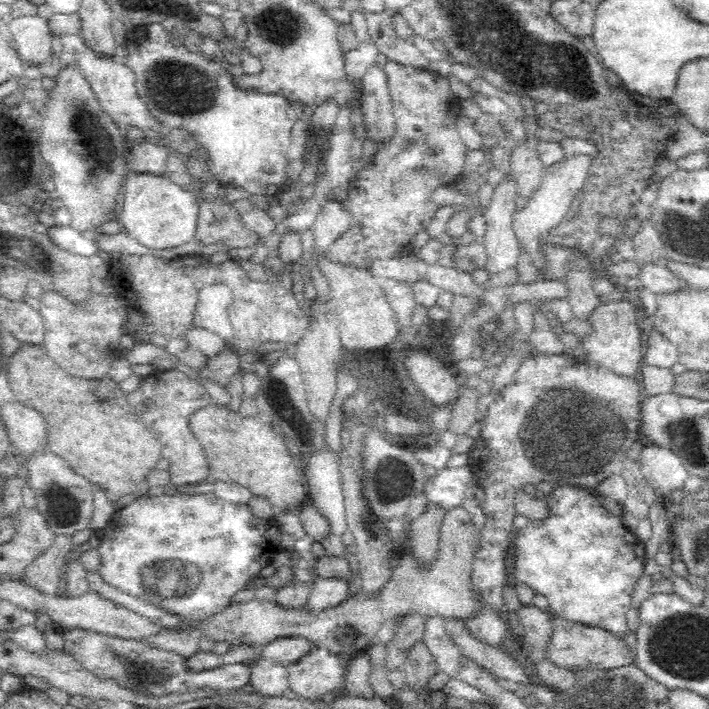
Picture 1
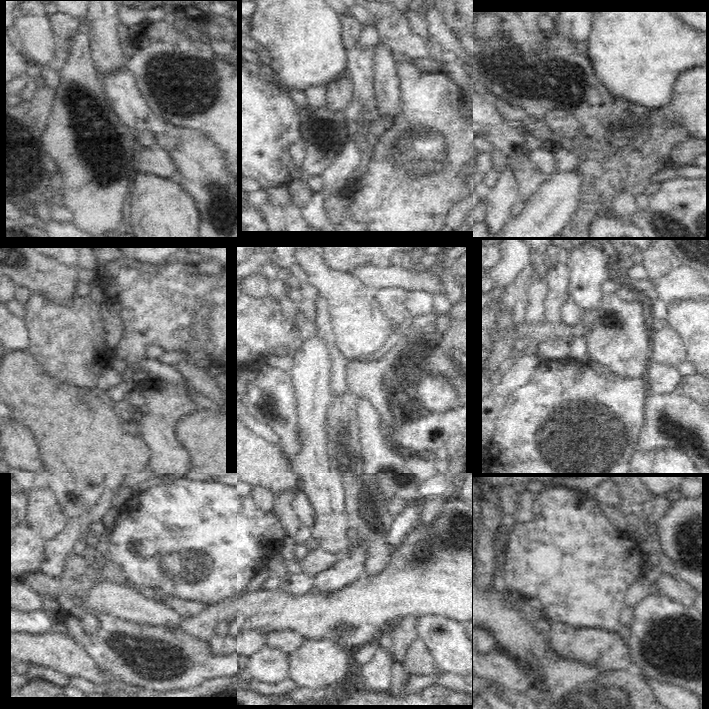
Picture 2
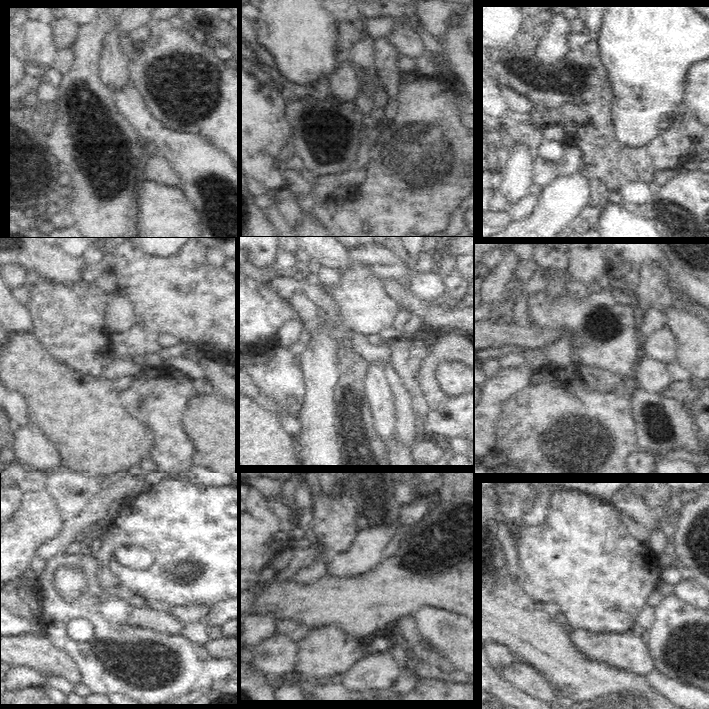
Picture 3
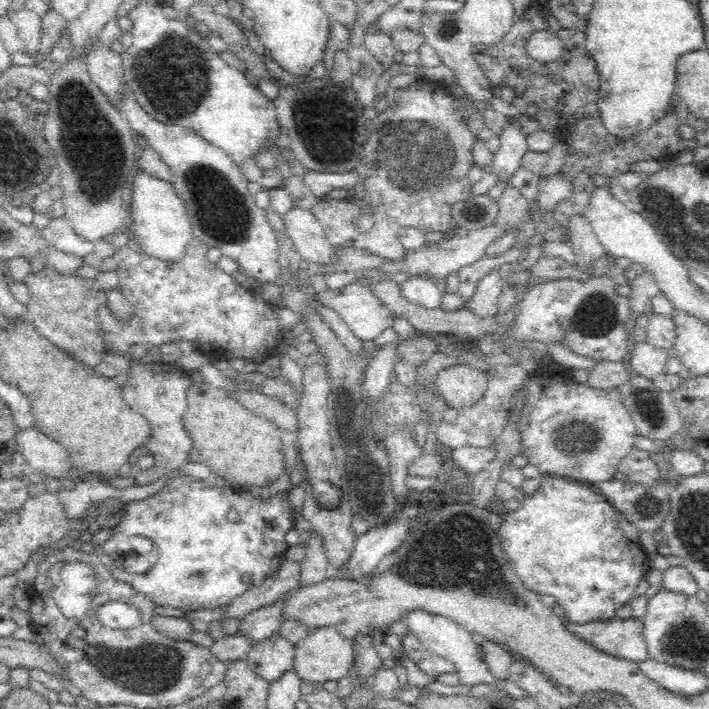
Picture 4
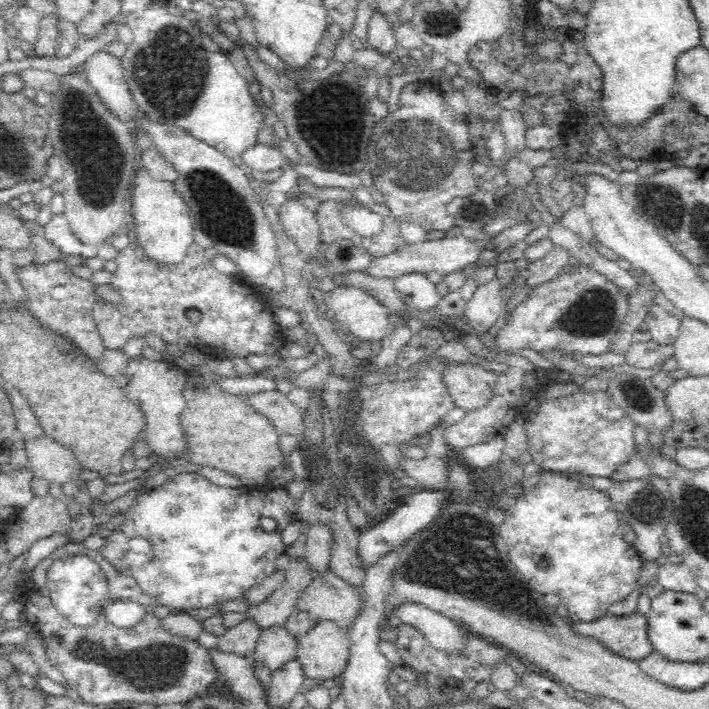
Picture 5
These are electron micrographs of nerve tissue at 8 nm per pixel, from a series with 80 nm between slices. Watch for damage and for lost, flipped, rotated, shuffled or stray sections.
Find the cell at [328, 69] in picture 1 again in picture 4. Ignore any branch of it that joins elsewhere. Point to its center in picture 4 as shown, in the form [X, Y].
[287, 19]

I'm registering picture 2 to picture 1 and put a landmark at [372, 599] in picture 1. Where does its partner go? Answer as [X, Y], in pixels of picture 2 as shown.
[371, 594]

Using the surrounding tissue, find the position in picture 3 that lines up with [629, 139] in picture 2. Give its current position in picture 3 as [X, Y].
[642, 134]

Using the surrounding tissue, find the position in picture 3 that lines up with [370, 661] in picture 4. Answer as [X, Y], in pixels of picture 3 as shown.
[374, 651]

